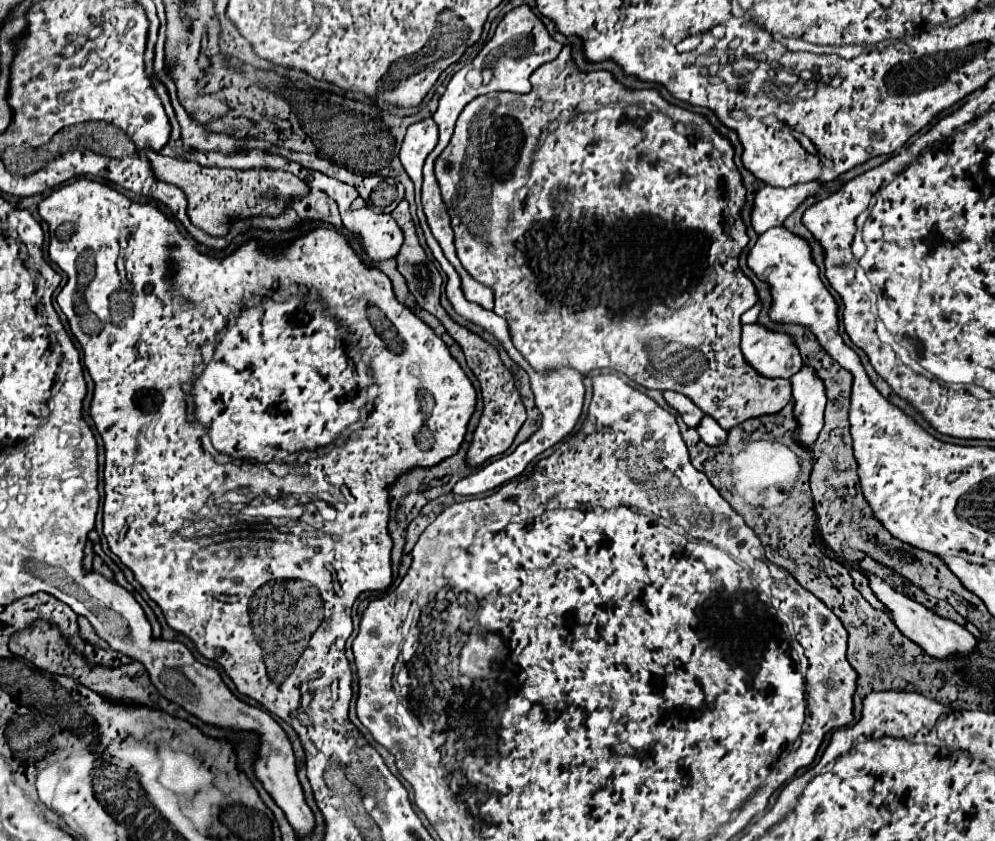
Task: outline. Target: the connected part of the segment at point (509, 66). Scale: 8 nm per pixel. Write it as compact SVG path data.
M520 5L512 11L508 11L502 21L496 27L494 37L490 39L490 43L486 43L482 47L482 51L476 55L476 59L472 63L468 63L466 67L462 67L458 73L452 75L444 95L440 97L438 103L438 111L432 115L438 131L440 131L440 139L436 143L436 147L432 149L432 153L426 159L426 175L432 175L432 163L436 159L436 155L448 145L452 131L454 131L454 123L460 115L460 111L464 109L464 103L472 101L478 95L486 95L492 91L512 91L512 93L528 93L530 87L530 75L534 69L538 69L540 65L552 61L558 57L562 45L548 33L546 25L542 23L542 19L534 13L532 7L528 5Z

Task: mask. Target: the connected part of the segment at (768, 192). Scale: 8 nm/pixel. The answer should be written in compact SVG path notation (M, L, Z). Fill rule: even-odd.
M798 183L798 185L792 185L792 187L772 187L772 185L766 185L762 187L758 193L756 193L756 199L754 199L754 209L752 209L752 227L756 233L764 233L766 229L770 227L776 227L776 225L782 225L786 221L786 217L790 217L796 207L810 195L814 195L818 191L818 187L822 187L822 183Z

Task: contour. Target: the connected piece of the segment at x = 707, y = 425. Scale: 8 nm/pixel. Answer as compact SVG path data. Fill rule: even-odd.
M704 415L704 419L700 421L700 427L696 427L696 431L706 445L718 445L726 439L726 431L720 429L718 423L708 415Z

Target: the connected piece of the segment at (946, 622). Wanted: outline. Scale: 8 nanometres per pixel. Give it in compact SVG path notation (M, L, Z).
M866 573L868 579L870 579L870 587L874 591L874 595L890 609L892 617L894 617L894 623L896 627L908 637L912 639L914 643L918 643L930 657L934 659L948 659L948 657L956 657L956 655L970 655L972 651L976 651L978 647L978 641L976 637L966 631L964 627L960 627L958 623L950 621L950 619L942 619L938 615L934 615L932 611L928 611L926 607L922 607L920 603L912 601L910 597L906 597L904 593L898 593L894 591L886 581L882 581L880 577L872 575L872 573Z

